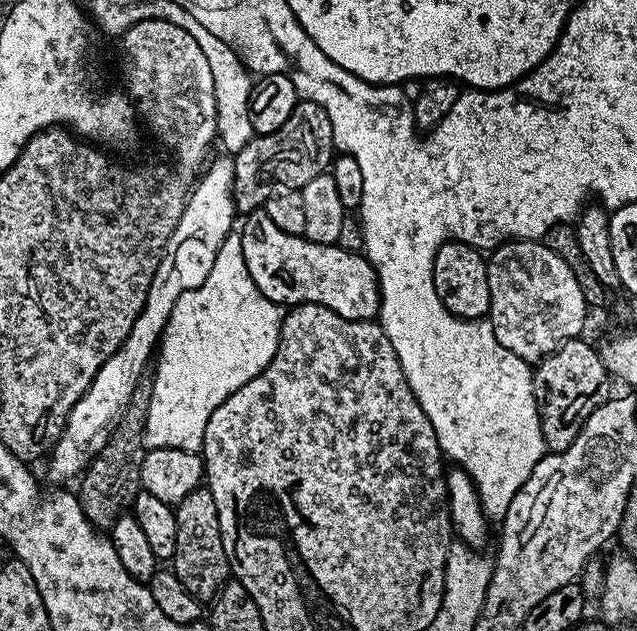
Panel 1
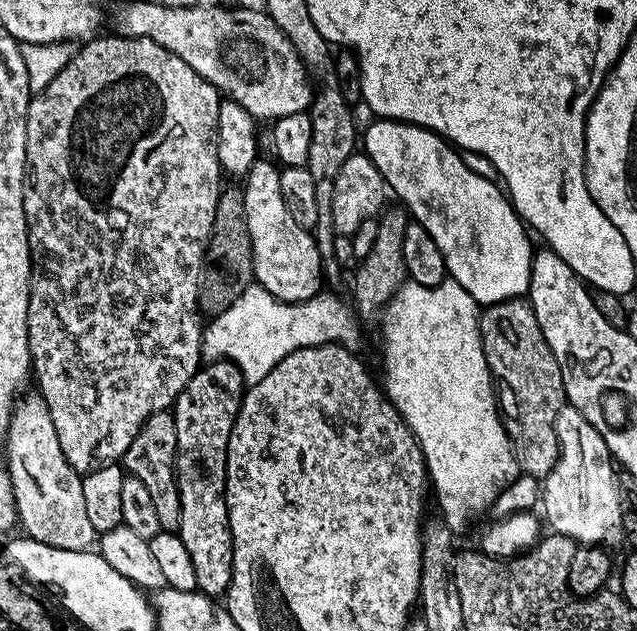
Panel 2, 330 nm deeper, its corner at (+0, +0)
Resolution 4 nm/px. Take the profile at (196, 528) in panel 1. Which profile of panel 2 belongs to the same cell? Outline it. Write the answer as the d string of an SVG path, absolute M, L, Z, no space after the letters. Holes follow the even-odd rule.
M165 410L150 414L146 422L138 430L134 442L122 457L122 467L129 476L142 478L146 490L150 490L150 498L158 514L161 529L166 532L179 533L182 504L180 491L176 485L176 447L178 446L178 432L174 426L172 412Z

